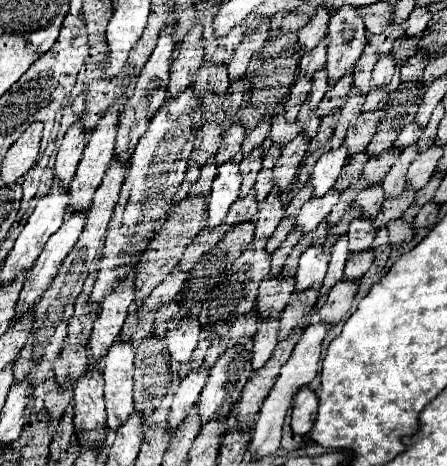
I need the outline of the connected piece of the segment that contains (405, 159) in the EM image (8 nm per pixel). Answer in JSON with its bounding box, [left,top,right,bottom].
[381,146,415,198]

